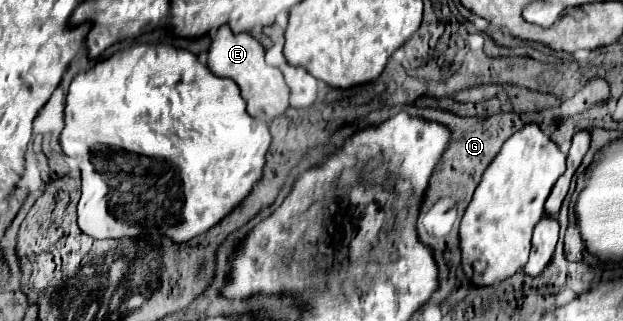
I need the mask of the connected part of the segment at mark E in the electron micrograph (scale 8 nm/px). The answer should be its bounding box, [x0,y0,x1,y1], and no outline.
[208,26,290,122]

